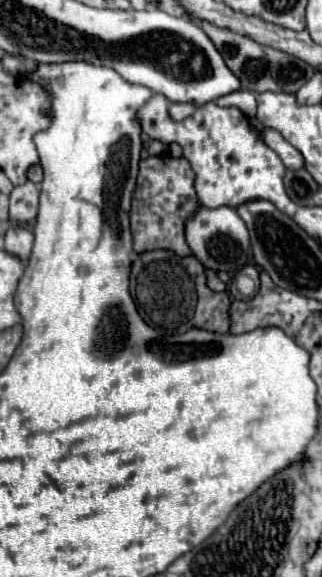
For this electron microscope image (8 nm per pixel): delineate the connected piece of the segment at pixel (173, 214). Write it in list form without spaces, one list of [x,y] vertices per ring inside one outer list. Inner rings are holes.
[[[149,156],[147,160],[141,160],[131,202],[131,234],[137,254],[151,250],[173,250],[177,256],[193,254],[185,240],[185,222],[199,210],[193,182],[195,172],[185,158]]]

